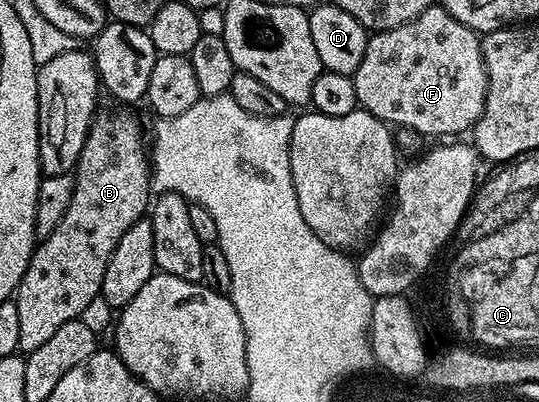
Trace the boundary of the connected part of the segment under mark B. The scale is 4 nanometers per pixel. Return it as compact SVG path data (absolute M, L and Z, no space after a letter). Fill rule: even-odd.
M99 111L90 124L90 133L84 142L84 150L80 150L78 166L72 175L74 189L72 203L64 210L64 218L60 218L60 226L52 230L47 240L35 247L28 262L28 270L24 270L24 278L18 283L16 303L20 310L20 342L18 352L29 354L35 352L64 322L81 317L84 306L92 302L102 291L104 270L108 270L108 262L112 252L124 238L124 234L137 220L147 215L152 204L152 169L148 155L147 141L142 141L142 124L133 116L133 111L105 112Z

